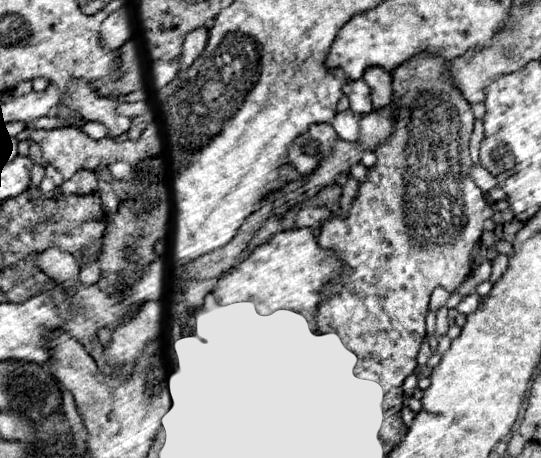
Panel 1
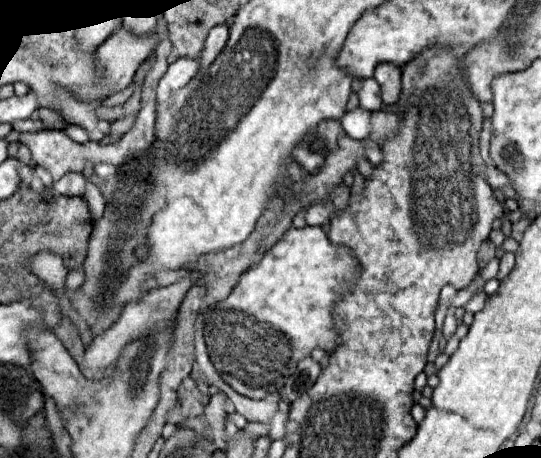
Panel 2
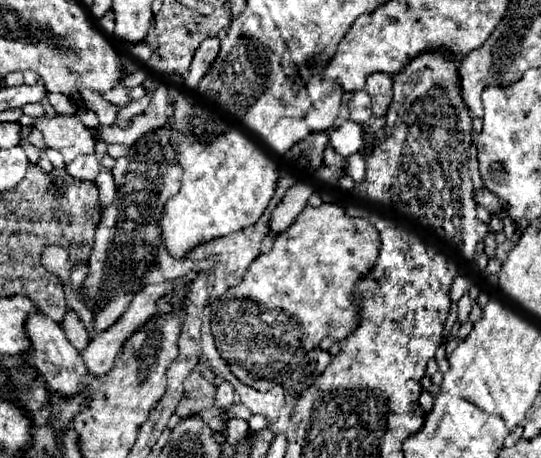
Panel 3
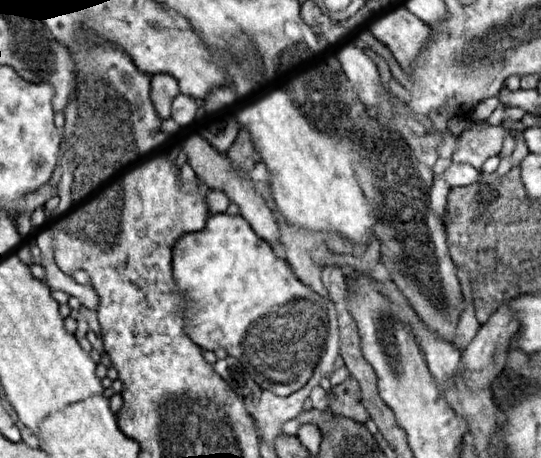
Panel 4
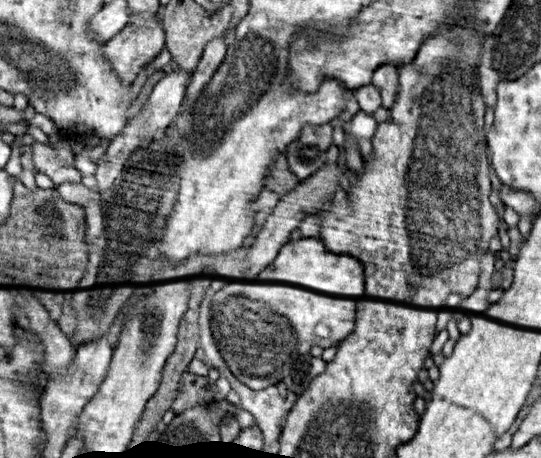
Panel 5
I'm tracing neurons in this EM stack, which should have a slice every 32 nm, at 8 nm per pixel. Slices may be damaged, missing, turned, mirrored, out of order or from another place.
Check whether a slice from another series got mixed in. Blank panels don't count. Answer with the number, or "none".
none

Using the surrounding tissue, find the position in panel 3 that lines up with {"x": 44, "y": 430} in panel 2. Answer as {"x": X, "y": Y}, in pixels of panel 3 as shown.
{"x": 48, "y": 424}

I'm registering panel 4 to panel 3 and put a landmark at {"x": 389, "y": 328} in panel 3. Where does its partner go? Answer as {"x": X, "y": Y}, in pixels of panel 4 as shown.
{"x": 160, "y": 339}

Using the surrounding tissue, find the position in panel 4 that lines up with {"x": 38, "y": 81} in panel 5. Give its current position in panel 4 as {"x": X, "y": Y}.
{"x": 494, "y": 63}

